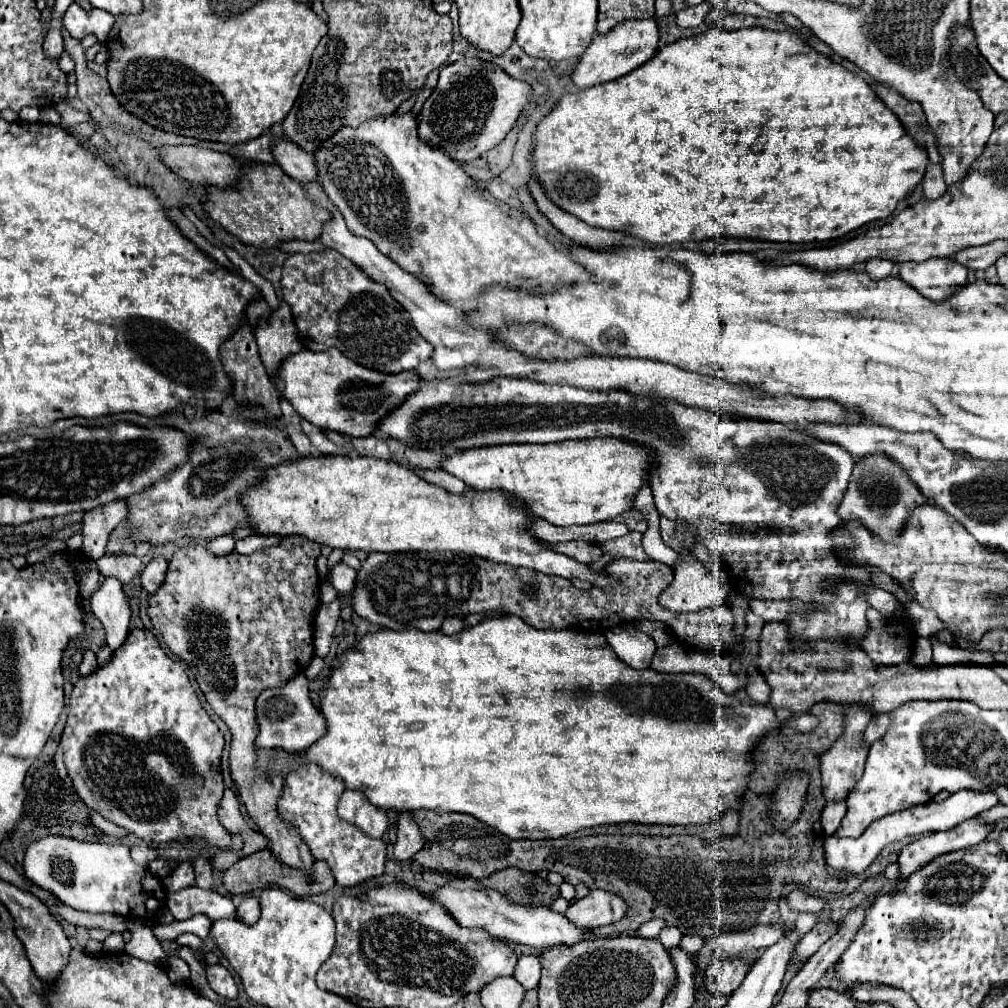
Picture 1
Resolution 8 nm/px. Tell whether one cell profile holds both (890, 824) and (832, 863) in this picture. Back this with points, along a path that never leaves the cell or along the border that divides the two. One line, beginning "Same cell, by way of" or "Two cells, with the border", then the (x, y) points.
Same cell, by way of (851, 847), (840, 846)

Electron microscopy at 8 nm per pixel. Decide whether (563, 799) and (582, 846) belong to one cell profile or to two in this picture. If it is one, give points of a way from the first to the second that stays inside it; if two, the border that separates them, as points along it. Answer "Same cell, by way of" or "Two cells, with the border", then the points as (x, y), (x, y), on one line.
Two cells, with the border (497, 831), (500, 831), (502, 834), (505, 834), (509, 839), (512, 840), (524, 838), (539, 840), (568, 837)

